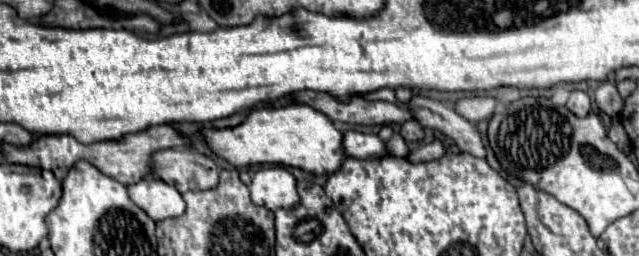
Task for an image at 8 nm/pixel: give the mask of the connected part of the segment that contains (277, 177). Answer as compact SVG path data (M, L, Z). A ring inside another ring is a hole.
M282 166L260 168L250 184L252 202L268 210L292 208L298 202L296 178Z

